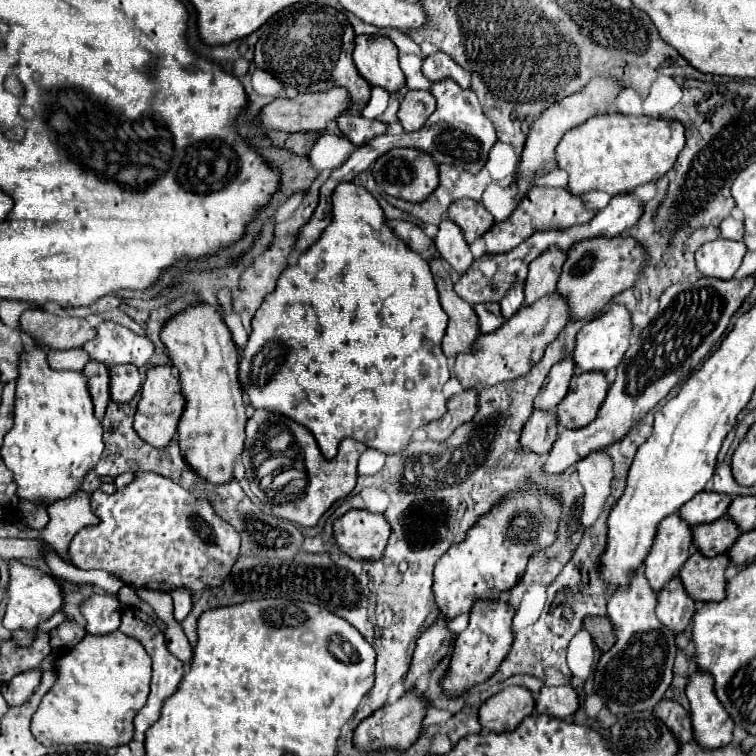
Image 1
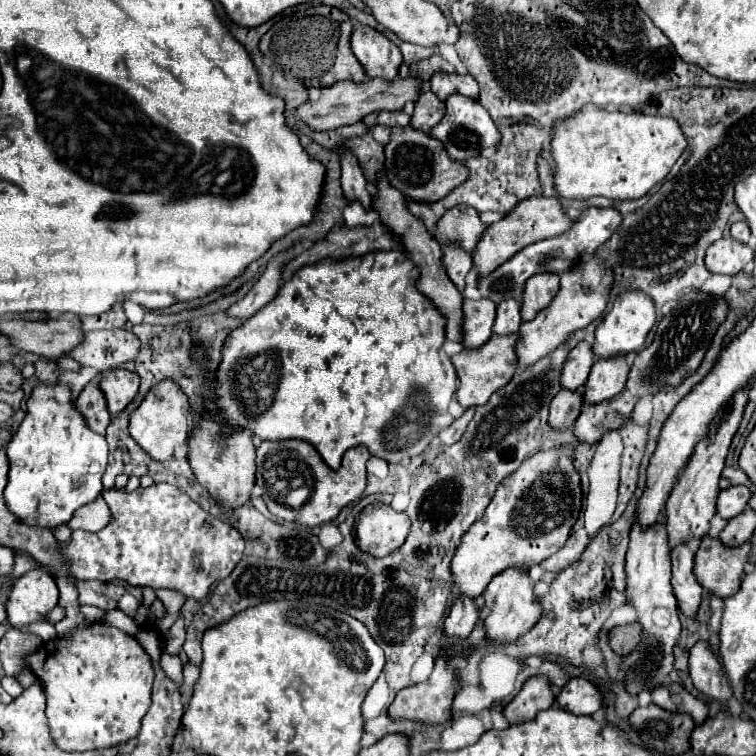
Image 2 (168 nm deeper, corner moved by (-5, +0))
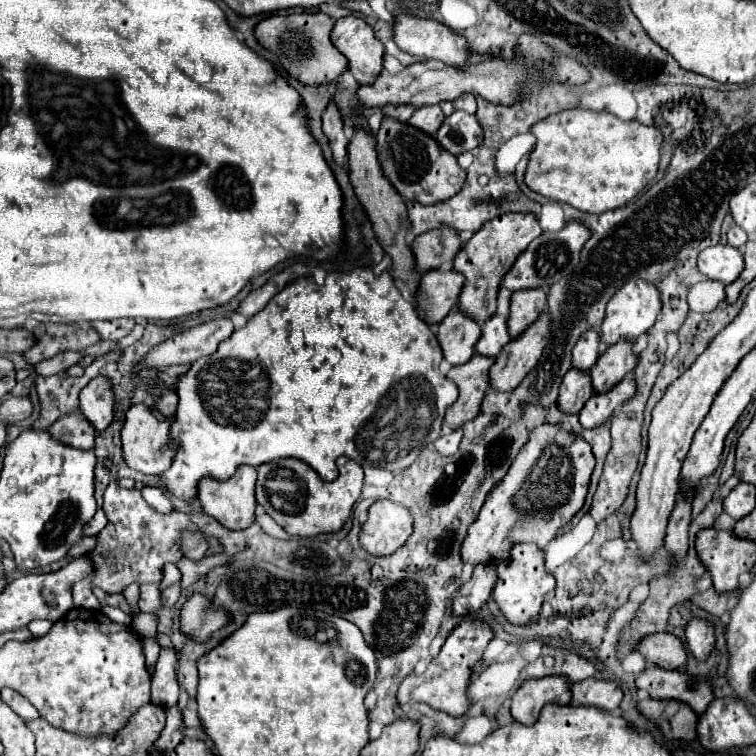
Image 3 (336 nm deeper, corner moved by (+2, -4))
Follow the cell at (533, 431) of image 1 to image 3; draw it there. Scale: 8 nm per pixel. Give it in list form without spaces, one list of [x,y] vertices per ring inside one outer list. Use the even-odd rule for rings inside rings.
[[[570,369],[564,375],[560,395],[558,395],[558,409],[562,413],[578,413],[582,405],[592,397],[592,381],[588,373],[578,369]]]

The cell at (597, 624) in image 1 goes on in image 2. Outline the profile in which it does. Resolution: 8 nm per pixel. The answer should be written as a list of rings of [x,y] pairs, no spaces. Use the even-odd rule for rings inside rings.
[[[629,623],[629,625],[621,625],[611,629],[609,633],[609,645],[613,647],[613,651],[617,655],[629,655],[629,651],[633,651],[637,647],[637,643],[641,643],[641,625],[637,623]]]

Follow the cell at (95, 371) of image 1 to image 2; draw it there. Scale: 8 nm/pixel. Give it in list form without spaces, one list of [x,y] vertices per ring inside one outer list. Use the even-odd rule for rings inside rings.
[[[89,383],[81,395],[73,401],[73,405],[77,407],[77,411],[81,411],[87,427],[91,431],[97,431],[99,435],[105,435],[105,429],[111,421],[111,415],[107,411],[107,405],[105,405],[105,399],[103,399],[103,393],[101,389],[97,387],[97,383]]]

